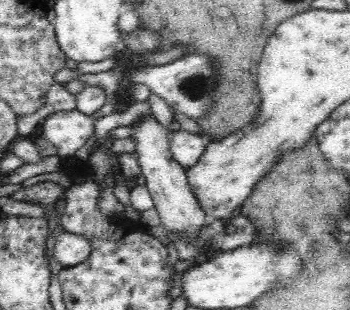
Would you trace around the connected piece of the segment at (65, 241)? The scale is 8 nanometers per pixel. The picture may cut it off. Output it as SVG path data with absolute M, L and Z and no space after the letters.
M68 232L58 237L54 247L56 260L63 268L84 263L91 256L92 251L92 244L85 237Z

